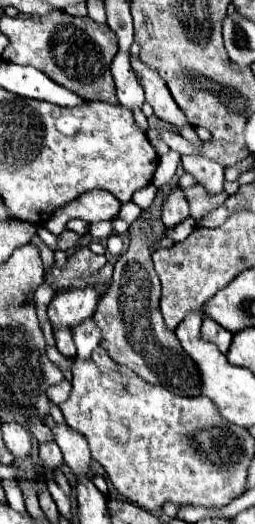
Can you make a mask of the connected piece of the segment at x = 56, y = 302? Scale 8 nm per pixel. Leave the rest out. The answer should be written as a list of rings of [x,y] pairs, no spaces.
[[[93,288],[61,292],[47,306],[47,318],[53,330],[59,330],[63,326],[73,328],[93,316],[97,302],[99,302],[99,294]]]

